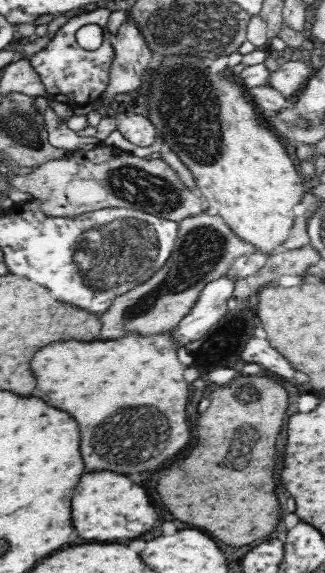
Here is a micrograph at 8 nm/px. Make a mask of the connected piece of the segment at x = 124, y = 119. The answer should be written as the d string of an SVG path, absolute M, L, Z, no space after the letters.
M125 112L115 117L118 131L138 147L150 147L157 137L154 125L140 113Z

